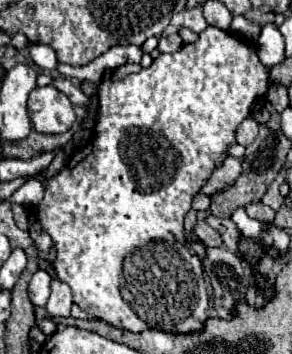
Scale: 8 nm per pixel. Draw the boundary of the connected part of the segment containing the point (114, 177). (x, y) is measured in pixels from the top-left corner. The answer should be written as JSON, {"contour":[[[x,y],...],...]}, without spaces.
{"contour":[[[206,27],[196,43],[182,45],[176,53],[160,55],[152,61],[148,69],[142,69],[138,73],[128,75],[122,81],[102,81],[100,85],[100,121],[96,123],[96,139],[72,159],[72,163],[62,169],[58,175],[46,181],[46,193],[42,203],[36,207],[36,215],[44,229],[50,233],[54,245],[56,245],[56,269],[57,278],[70,285],[74,293],[74,303],[78,303],[88,315],[102,319],[106,323],[112,323],[114,327],[140,333],[144,329],[160,329],[160,331],[196,331],[204,319],[208,319],[208,295],[204,287],[204,273],[200,257],[186,245],[186,233],[184,233],[184,215],[190,211],[192,197],[200,193],[200,187],[204,185],[204,179],[212,173],[212,167],[220,163],[220,159],[226,159],[226,149],[236,143],[236,127],[252,113],[252,103],[256,97],[262,97],[268,93],[270,87],[270,69],[266,69],[256,49],[236,35],[222,31],[218,27]]]}

